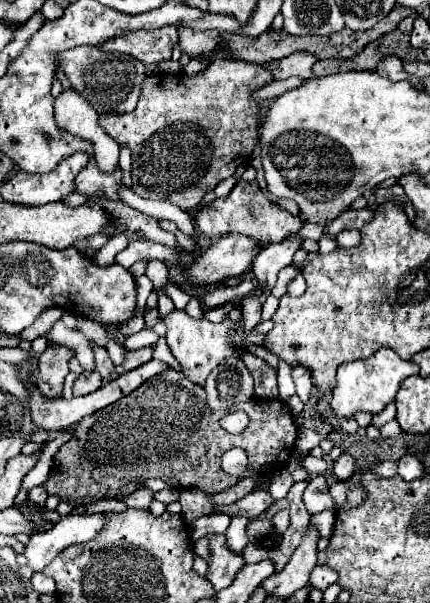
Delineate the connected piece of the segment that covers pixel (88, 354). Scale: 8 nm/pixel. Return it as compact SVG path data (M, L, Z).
M68 330L67 337L53 337L52 340L74 351L76 358L85 372L93 371L94 353L89 340L82 333L75 330Z

